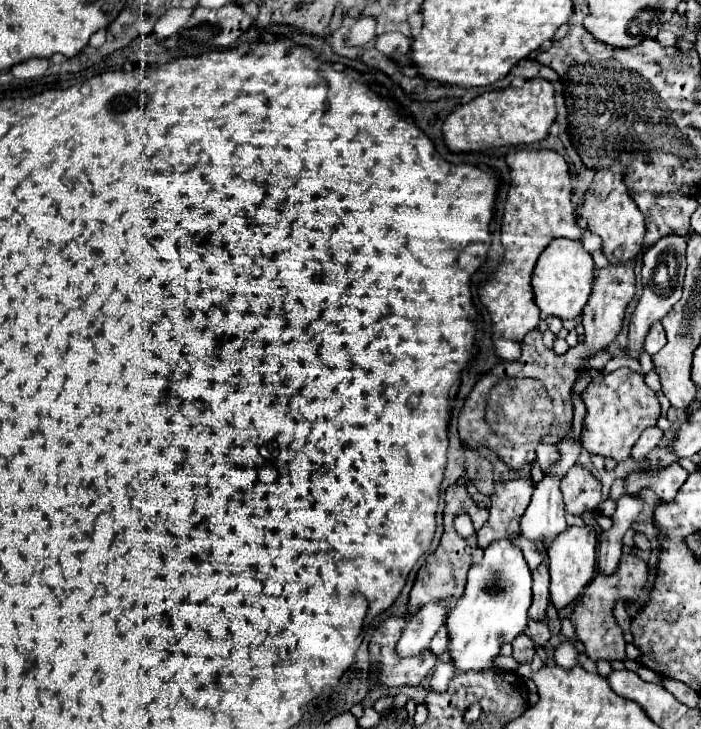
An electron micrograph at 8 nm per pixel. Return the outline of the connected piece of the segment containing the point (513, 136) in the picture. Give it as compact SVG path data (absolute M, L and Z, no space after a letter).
M527 79L521 87L505 87L505 89L495 89L495 91L485 91L483 95L475 97L473 101L457 107L445 121L443 125L443 135L449 151L485 151L491 147L501 147L501 145L531 145L549 135L549 127L553 125L557 117L557 107L555 107L555 87L547 79Z

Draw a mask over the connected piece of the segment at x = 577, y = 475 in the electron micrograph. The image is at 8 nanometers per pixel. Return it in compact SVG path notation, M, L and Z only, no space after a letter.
M579 465L571 467L561 479L561 493L565 499L565 511L571 515L597 509L601 503L601 483Z

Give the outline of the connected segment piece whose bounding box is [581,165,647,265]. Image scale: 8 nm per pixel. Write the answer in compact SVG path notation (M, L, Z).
M623 165L613 167L613 185L607 195L597 195L595 191L587 191L585 203L581 207L581 217L587 219L589 231L597 233L603 239L603 251L615 265L625 265L631 263L637 253L643 247L643 239L647 233L645 227L645 217L639 211L637 203L633 201L627 185L625 185L625 171Z

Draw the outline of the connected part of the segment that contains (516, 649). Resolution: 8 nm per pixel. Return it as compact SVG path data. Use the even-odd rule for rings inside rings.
M521 633L519 637L513 639L513 659L519 663L531 663L533 655L535 655L535 647L529 641L529 637L525 633Z

